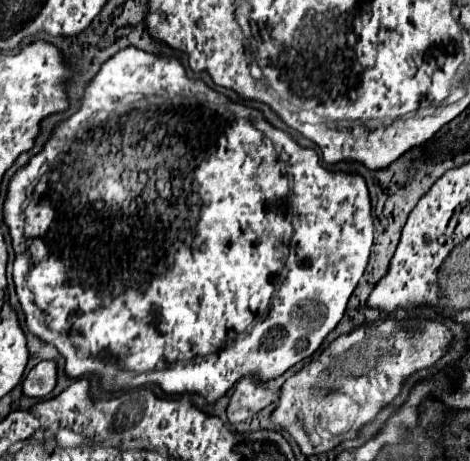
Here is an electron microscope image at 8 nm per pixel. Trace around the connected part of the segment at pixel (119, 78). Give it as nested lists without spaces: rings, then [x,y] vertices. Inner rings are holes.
[[[133,45],[125,47],[119,53],[115,53],[109,61],[105,61],[99,67],[99,73],[87,83],[77,113],[61,121],[53,129],[51,137],[45,141],[41,153],[33,155],[29,163],[17,169],[9,181],[9,191],[7,191],[3,209],[5,209],[5,223],[9,227],[15,252],[13,281],[23,313],[25,313],[27,329],[37,339],[41,339],[43,343],[51,343],[61,353],[61,357],[65,359],[67,377],[77,379],[77,377],[93,373],[99,377],[99,387],[103,393],[141,387],[141,385],[151,383],[151,385],[159,385],[161,391],[167,395],[187,393],[187,395],[205,399],[207,403],[215,403],[243,377],[255,377],[261,383],[281,377],[287,369],[311,357],[323,345],[327,335],[341,321],[347,301],[353,289],[357,287],[361,275],[365,273],[374,238],[371,199],[369,199],[365,179],[359,173],[331,171],[331,169],[321,167],[315,149],[301,147],[291,133],[270,127],[271,124],[264,119],[260,111],[254,111],[256,123],[247,117],[237,117],[229,109],[227,105],[229,101],[225,97],[215,99],[215,101],[203,101],[203,93],[207,91],[213,91],[213,89],[207,87],[201,79],[187,77],[185,67],[179,57],[163,57],[163,55],[147,53]],[[127,93],[141,93],[155,99],[159,97],[159,101],[155,103],[155,113],[149,115],[153,107],[145,103],[143,105],[119,103],[119,99],[123,99]],[[273,141],[275,145],[279,145],[279,153],[283,153],[283,157],[291,161],[291,175],[289,175],[289,163],[279,157]],[[291,185],[295,185],[295,209],[293,209]],[[293,239],[297,241],[295,255],[291,255]],[[279,271],[281,271],[281,285],[277,285],[277,291],[275,291],[273,277]],[[257,319],[263,319],[263,321],[253,325],[253,321]]]

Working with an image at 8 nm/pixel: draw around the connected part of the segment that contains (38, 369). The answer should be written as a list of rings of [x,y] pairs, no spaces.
[[[41,361],[25,377],[25,381],[21,383],[21,391],[27,397],[45,397],[55,387],[55,379],[57,379],[55,363]]]

